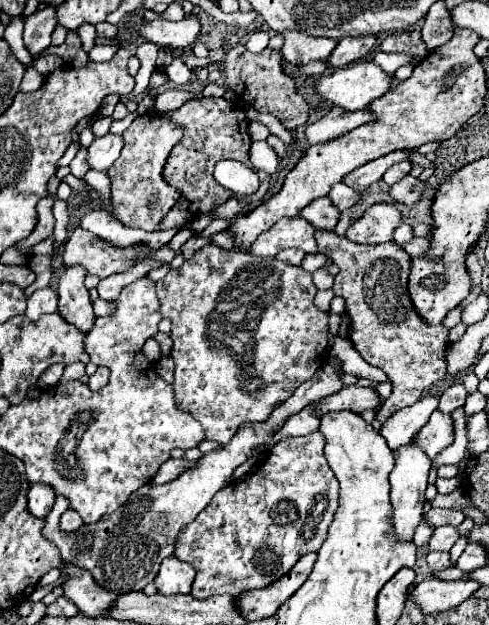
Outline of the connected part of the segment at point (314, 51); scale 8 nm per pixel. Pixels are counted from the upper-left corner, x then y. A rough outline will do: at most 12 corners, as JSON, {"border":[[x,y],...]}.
{"border":[[281,31],[283,61],[323,61],[337,41]]}

